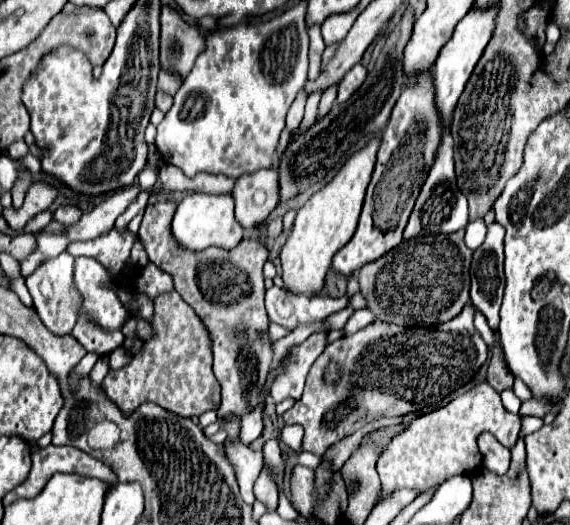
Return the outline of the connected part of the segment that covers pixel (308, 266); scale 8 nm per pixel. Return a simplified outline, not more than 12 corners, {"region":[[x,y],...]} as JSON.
{"region":[[381,138],[297,212],[281,250],[289,292],[315,296],[355,234]]}

